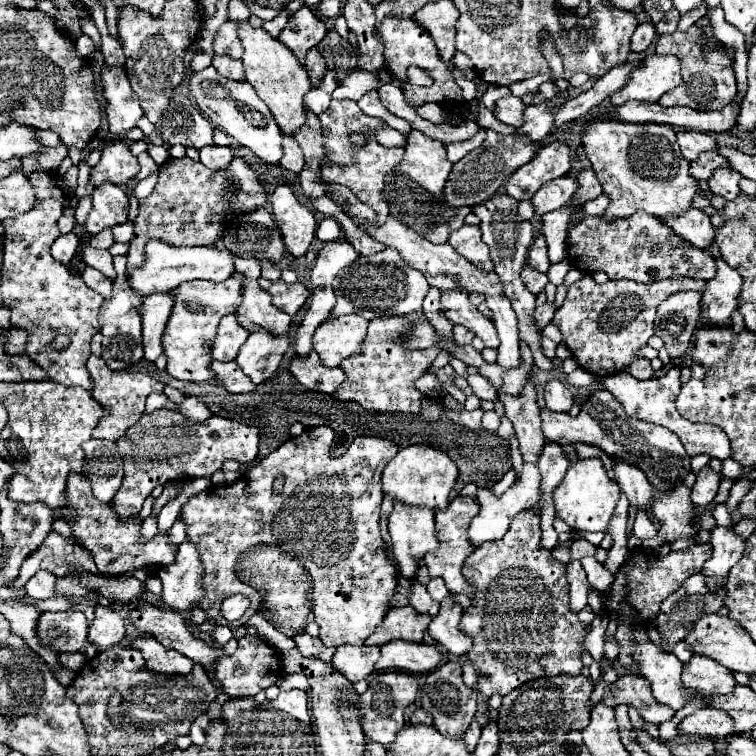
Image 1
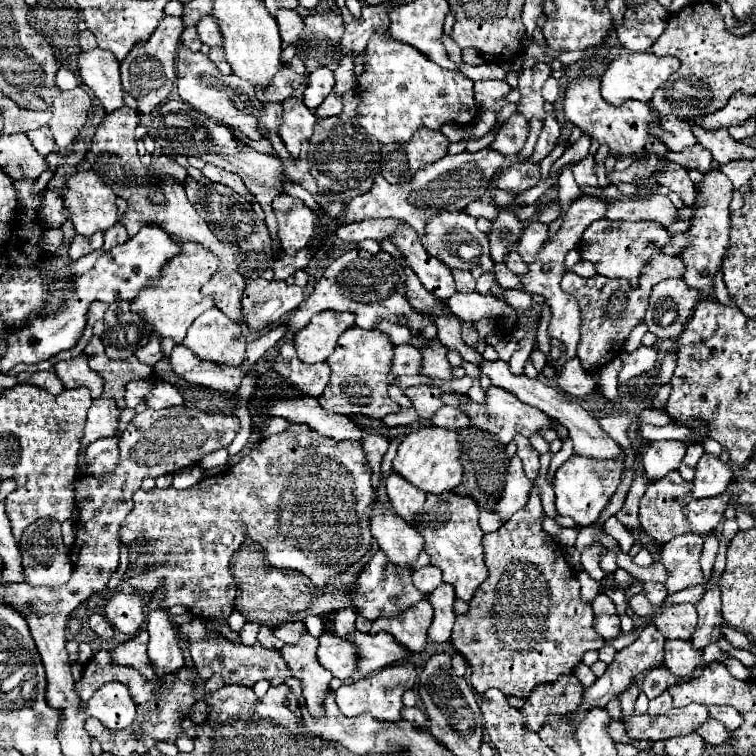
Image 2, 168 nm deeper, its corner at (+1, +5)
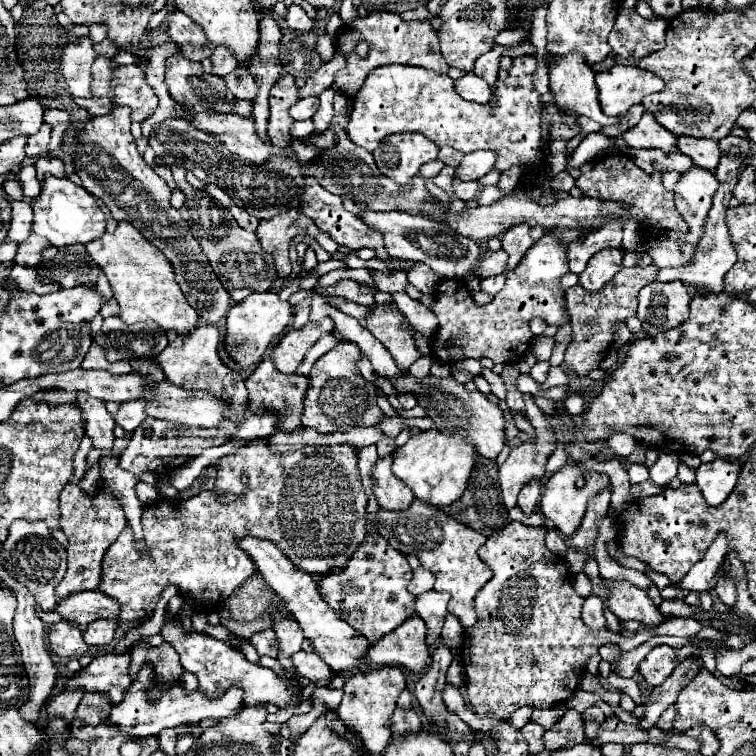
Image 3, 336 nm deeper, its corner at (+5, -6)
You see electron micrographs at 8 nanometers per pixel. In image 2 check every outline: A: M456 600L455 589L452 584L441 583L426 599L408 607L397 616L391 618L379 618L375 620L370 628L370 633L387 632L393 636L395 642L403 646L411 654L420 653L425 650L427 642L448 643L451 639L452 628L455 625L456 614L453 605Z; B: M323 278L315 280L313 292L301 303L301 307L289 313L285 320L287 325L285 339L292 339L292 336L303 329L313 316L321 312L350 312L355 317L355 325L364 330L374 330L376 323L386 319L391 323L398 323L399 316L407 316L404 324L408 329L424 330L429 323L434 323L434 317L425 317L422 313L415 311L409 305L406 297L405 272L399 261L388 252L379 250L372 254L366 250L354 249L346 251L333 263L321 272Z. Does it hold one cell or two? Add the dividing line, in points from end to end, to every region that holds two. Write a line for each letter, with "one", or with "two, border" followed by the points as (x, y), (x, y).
A: two, border (425, 599), (429, 602), (433, 611), (432, 619), (426, 632), (429, 639)
B: one

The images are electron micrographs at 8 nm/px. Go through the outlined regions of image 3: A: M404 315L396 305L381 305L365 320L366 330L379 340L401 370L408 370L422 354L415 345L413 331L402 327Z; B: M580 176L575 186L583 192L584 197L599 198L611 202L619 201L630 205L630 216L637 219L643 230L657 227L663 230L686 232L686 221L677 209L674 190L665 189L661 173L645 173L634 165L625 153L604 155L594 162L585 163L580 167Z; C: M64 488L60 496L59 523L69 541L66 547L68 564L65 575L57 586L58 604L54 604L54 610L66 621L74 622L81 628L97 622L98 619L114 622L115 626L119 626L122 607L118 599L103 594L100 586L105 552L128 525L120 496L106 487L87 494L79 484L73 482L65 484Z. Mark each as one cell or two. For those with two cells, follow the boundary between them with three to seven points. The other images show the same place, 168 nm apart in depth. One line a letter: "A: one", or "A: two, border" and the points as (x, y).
A: one
B: one
C: two, border (99, 590), (81, 590), (58, 602)

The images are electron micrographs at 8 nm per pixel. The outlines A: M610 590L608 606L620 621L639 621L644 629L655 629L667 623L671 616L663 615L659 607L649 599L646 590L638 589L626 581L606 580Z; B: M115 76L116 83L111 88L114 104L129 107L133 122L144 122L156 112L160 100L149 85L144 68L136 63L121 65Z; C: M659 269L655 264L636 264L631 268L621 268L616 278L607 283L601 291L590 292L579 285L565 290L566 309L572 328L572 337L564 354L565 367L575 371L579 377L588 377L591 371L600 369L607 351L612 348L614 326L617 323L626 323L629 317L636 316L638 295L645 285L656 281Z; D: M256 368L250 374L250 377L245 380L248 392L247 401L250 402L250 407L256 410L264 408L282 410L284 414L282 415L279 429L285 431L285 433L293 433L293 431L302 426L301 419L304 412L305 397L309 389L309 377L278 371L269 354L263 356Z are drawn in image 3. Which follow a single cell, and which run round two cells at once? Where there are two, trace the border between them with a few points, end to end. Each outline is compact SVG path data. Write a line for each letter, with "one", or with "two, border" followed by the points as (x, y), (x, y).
A: one
B: one
C: one
D: one

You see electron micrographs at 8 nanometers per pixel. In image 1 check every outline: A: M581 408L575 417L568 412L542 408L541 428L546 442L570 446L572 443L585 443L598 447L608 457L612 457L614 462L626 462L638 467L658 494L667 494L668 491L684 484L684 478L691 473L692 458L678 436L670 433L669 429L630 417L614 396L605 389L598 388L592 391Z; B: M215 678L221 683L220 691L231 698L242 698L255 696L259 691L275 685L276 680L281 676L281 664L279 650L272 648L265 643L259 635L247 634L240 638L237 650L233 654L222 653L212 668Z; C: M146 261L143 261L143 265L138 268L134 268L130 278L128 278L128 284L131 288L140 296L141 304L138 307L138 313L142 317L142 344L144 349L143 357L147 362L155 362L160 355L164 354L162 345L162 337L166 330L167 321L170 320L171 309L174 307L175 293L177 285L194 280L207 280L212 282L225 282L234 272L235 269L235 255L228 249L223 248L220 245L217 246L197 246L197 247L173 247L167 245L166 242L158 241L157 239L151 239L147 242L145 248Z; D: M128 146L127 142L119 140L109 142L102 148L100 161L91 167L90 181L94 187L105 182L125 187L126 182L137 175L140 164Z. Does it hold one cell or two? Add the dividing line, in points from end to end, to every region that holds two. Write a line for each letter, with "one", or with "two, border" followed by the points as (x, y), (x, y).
A: one
B: one
C: two, border (172, 291), (152, 292), (140, 297)
D: one

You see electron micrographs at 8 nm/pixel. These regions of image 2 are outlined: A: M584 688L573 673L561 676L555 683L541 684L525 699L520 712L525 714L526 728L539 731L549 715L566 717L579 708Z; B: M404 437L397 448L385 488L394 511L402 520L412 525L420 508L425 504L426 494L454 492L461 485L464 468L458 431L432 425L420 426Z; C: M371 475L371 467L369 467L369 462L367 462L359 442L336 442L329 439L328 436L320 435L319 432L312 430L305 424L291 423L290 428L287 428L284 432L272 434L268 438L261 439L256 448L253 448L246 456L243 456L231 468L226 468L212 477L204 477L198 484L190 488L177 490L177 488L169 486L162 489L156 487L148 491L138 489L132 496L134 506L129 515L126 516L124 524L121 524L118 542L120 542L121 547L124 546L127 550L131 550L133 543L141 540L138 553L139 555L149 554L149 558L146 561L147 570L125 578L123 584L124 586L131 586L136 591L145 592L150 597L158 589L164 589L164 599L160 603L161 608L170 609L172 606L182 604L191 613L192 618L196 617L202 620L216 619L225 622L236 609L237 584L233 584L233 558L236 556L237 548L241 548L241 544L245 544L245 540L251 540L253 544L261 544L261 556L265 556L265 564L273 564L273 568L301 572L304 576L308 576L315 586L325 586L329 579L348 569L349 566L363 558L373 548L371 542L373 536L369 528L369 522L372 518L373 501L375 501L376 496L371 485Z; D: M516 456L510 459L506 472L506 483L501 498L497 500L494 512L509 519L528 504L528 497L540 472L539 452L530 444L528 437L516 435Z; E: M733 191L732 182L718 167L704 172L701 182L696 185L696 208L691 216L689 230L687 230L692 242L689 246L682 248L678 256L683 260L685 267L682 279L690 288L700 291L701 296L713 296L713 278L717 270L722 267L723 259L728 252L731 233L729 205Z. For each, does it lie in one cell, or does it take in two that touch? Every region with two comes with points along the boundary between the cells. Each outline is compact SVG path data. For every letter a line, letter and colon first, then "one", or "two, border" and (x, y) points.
A: one
B: two, border (392, 471), (398, 472), (410, 483), (426, 493)
C: one
D: two, border (516, 456), (521, 460), (524, 475), (533, 483)
E: one

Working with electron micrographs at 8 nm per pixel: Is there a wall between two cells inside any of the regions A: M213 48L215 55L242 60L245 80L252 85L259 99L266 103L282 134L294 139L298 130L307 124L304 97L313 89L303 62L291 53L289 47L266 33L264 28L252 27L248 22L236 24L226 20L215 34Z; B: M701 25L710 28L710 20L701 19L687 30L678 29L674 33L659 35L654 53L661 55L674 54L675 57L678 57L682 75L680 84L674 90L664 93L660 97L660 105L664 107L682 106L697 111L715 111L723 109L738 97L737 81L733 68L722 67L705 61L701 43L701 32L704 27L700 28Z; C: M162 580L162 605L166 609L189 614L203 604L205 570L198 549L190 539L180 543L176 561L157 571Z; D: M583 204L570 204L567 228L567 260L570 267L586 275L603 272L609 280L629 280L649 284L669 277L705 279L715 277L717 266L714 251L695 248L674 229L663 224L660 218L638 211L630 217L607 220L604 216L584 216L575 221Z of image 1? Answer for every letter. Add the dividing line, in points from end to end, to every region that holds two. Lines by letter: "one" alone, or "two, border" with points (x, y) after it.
A: two, border (239, 24), (237, 35), (242, 47), (241, 59)
B: one
C: one
D: one

